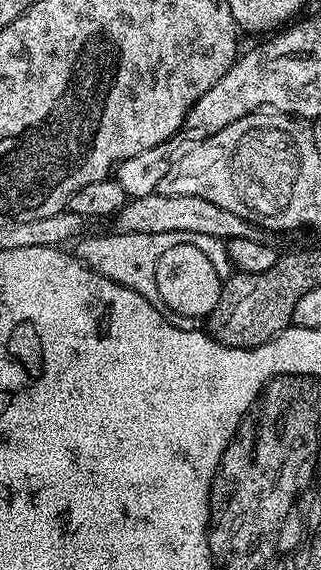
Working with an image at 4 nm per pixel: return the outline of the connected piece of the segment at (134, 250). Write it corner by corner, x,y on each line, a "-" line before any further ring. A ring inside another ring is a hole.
110,232
111,234
95,234
92,238
83,236
74,243
73,253
83,265
88,266
93,272
121,284
125,288
133,288
145,300
161,303
161,294
158,292
157,280
154,279
157,262
161,259
169,248
177,245
189,244
205,252
205,256
212,261
213,266
219,275
227,276
232,273
233,267
227,247
221,239
215,239
213,236
197,235
193,232
133,232
132,234
121,234

